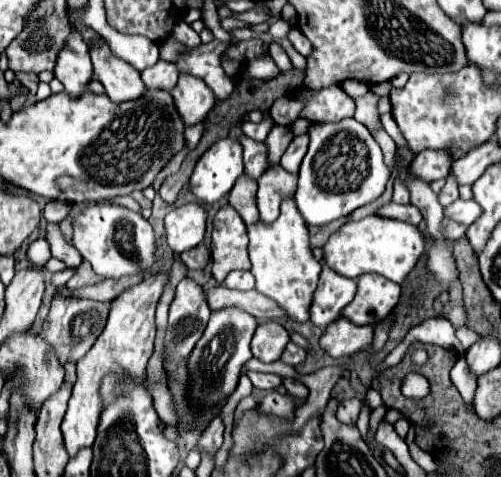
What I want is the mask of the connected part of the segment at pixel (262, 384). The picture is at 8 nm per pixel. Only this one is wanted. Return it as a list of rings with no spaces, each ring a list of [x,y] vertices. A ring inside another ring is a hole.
[[[249,371],[247,377],[251,379],[253,387],[257,387],[257,389],[277,389],[283,383],[283,377],[271,375],[271,373],[255,373],[255,371]]]

